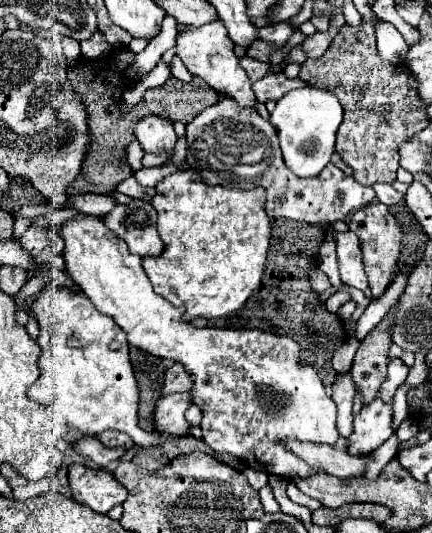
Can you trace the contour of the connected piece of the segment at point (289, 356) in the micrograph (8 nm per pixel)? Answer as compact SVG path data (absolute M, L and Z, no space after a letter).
M78 214L76 218L72 218L72 220L68 220L68 222L60 224L60 226L56 226L56 228L52 228L52 230L54 230L54 232L64 240L64 244L66 244L62 256L64 256L64 262L66 262L66 272L68 272L68 276L70 276L70 278L80 286L80 290L92 300L92 304L96 306L96 310L100 310L102 314L110 316L110 318L126 332L128 344L132 344L132 346L136 346L136 348L140 348L140 350L144 350L144 352L150 352L152 356L166 358L166 360L172 360L172 362L182 364L182 366L186 368L186 372L192 376L192 390L190 390L192 398L190 398L190 402L196 404L196 406L202 410L200 428L202 428L202 434L204 434L204 442L206 442L212 450L216 450L216 452L228 452L228 454L236 456L238 460L242 460L244 464L256 468L256 470L262 470L262 472L266 472L266 474L276 474L276 476L282 476L282 478L288 478L288 476L310 476L310 474L318 474L318 472L320 472L320 470L316 470L316 468L306 466L300 458L296 458L296 456L294 456L290 450L286 450L286 446L282 444L284 438L296 438L296 440L314 442L314 444L316 444L316 442L318 442L318 444L322 444L322 442L324 442L324 444L334 444L334 440L340 438L340 436L338 436L338 430L336 430L336 404L334 404L332 398L326 396L326 390L324 390L324 384L322 384L318 372L316 372L312 366L300 362L300 346L298 346L292 338L288 338L288 336L276 336L276 334L262 332L262 330L228 330L228 328L208 328L208 326L206 326L206 328L194 328L192 324L186 324L186 322L182 320L182 308L174 308L166 298L162 298L162 296L158 296L156 292L152 292L152 284L150 284L150 280L148 280L148 276L146 276L144 268L142 268L142 258L140 258L140 256L134 256L132 252L128 252L126 242L124 242L122 238L114 236L114 232L110 232L110 230L104 226L104 222L102 222L100 216L84 216L84 214Z

